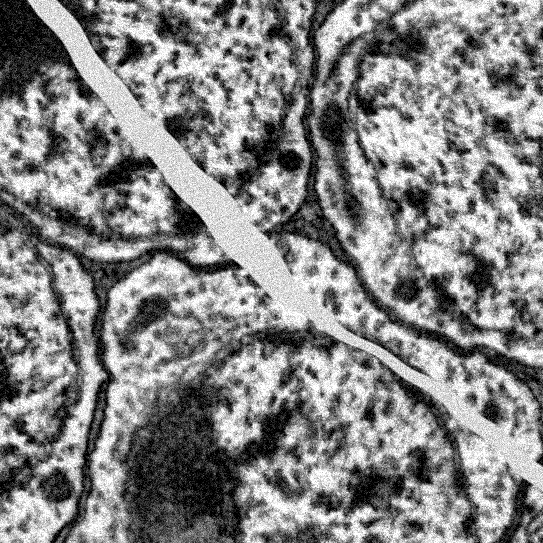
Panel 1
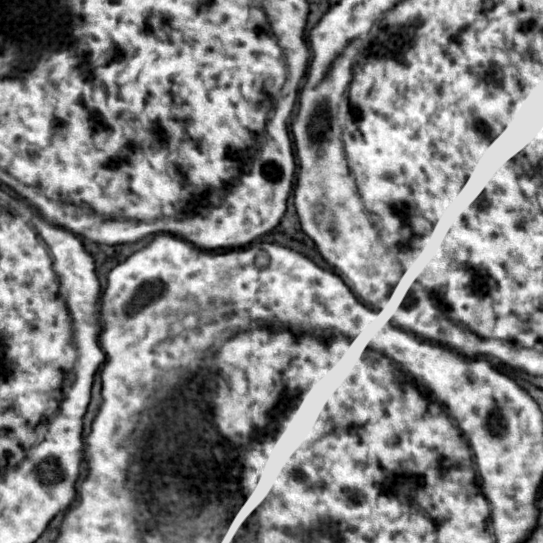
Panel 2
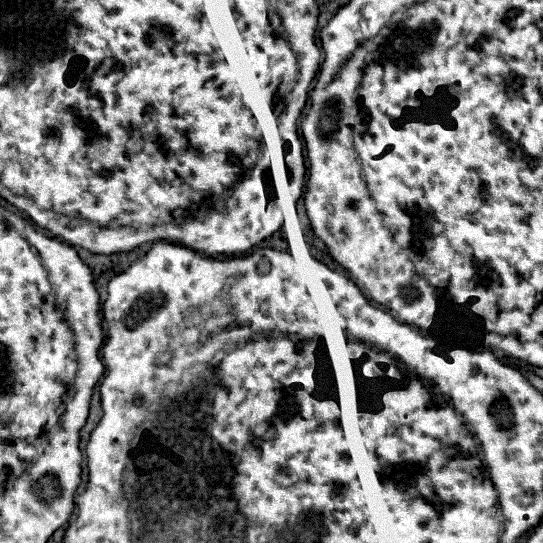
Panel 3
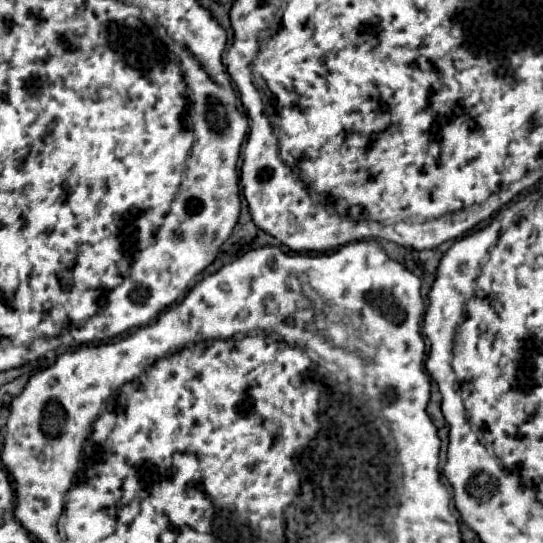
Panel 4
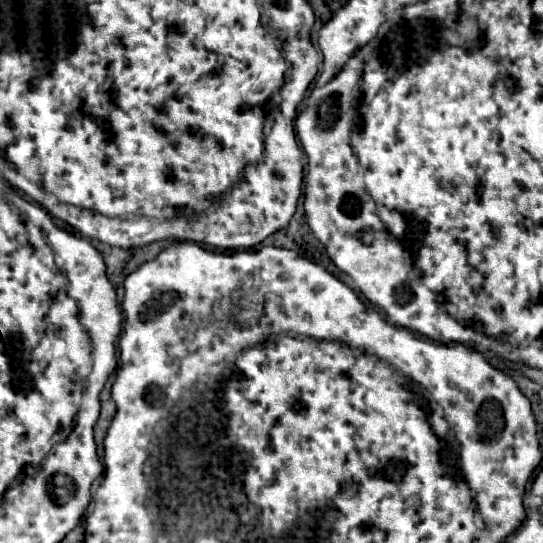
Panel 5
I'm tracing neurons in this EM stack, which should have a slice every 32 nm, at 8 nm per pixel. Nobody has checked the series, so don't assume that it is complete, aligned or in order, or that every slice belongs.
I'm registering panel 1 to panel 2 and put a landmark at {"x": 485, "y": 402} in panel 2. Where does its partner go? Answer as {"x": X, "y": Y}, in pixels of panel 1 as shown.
{"x": 481, "y": 392}

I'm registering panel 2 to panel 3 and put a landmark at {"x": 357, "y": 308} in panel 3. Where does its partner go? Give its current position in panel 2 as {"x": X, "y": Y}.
{"x": 346, "y": 307}

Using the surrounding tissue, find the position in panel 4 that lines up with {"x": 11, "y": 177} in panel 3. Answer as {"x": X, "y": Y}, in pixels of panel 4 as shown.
{"x": 514, "y": 172}

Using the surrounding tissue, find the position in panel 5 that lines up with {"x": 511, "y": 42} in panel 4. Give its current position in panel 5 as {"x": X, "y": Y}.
{"x": 31, "y": 42}

